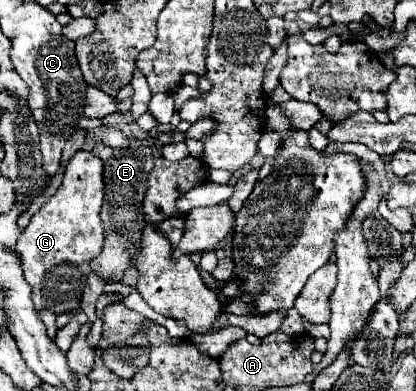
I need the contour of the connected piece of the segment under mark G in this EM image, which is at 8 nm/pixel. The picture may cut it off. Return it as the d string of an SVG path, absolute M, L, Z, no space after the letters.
M77 151L67 165L57 193L31 217L17 241L23 261L25 281L33 287L37 311L49 309L55 315L73 313L81 307L81 295L89 275L89 263L103 249L103 223L99 209L103 203L103 163L91 151Z

